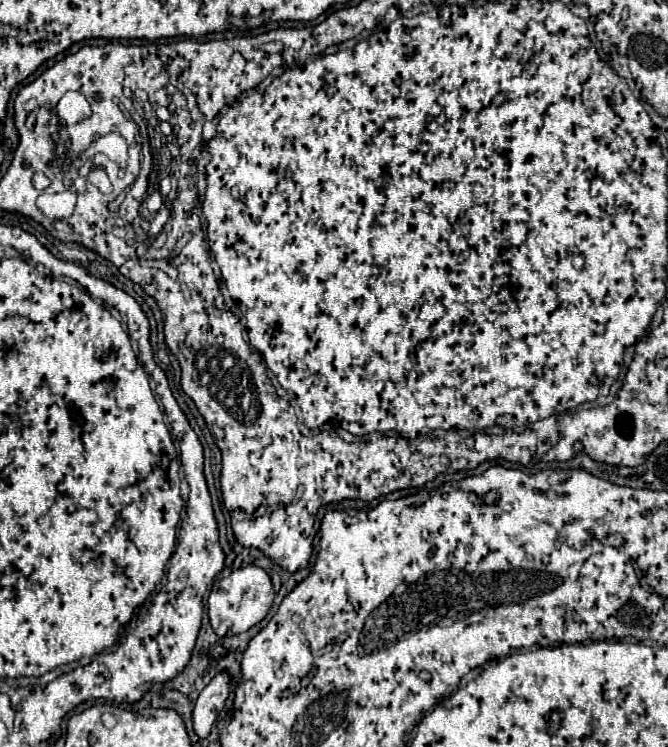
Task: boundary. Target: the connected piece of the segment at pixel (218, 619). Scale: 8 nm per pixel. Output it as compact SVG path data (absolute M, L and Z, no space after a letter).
M247 565L241 567L237 571L233 571L229 577L223 577L209 595L207 601L207 613L209 613L209 621L213 631L219 637L225 635L237 635L247 631L249 627L257 625L261 619L265 619L265 615L271 609L275 591L273 591L273 583L271 577L257 565Z

